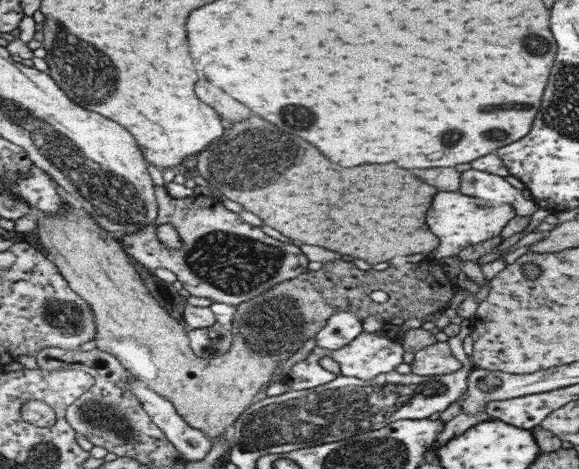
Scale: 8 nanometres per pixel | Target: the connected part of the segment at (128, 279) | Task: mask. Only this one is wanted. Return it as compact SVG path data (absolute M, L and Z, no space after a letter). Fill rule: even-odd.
M70 201L66 203L64 215L38 214L37 219L37 227L33 232L43 249L66 281L67 287L86 303L94 315L96 337L93 340L96 349L114 356L132 376L146 384L157 395L164 397L184 423L202 431L211 443L222 437L226 429L233 425L236 417L250 406L250 402L256 400L260 390L270 383L276 365L300 349L308 338L324 326L325 319L338 310L352 311L361 322L368 315L379 316L385 326L390 327L389 321L394 316L401 317L404 321L412 317L422 321L427 315L431 317L435 311L443 312L455 293L455 288L446 289L446 285L439 285L432 280L430 259L424 259L414 265L406 263L404 267L398 267L398 273L390 269L362 271L346 261L326 263L318 271L306 271L295 279L277 283L264 294L236 306L231 326L233 345L222 355L201 358L194 355L189 347L187 328L181 321L168 315L147 293L143 282L129 263L129 256L123 251L120 241L112 233L98 226L84 209ZM372 291L384 292L388 300L385 303L374 303L369 297Z

